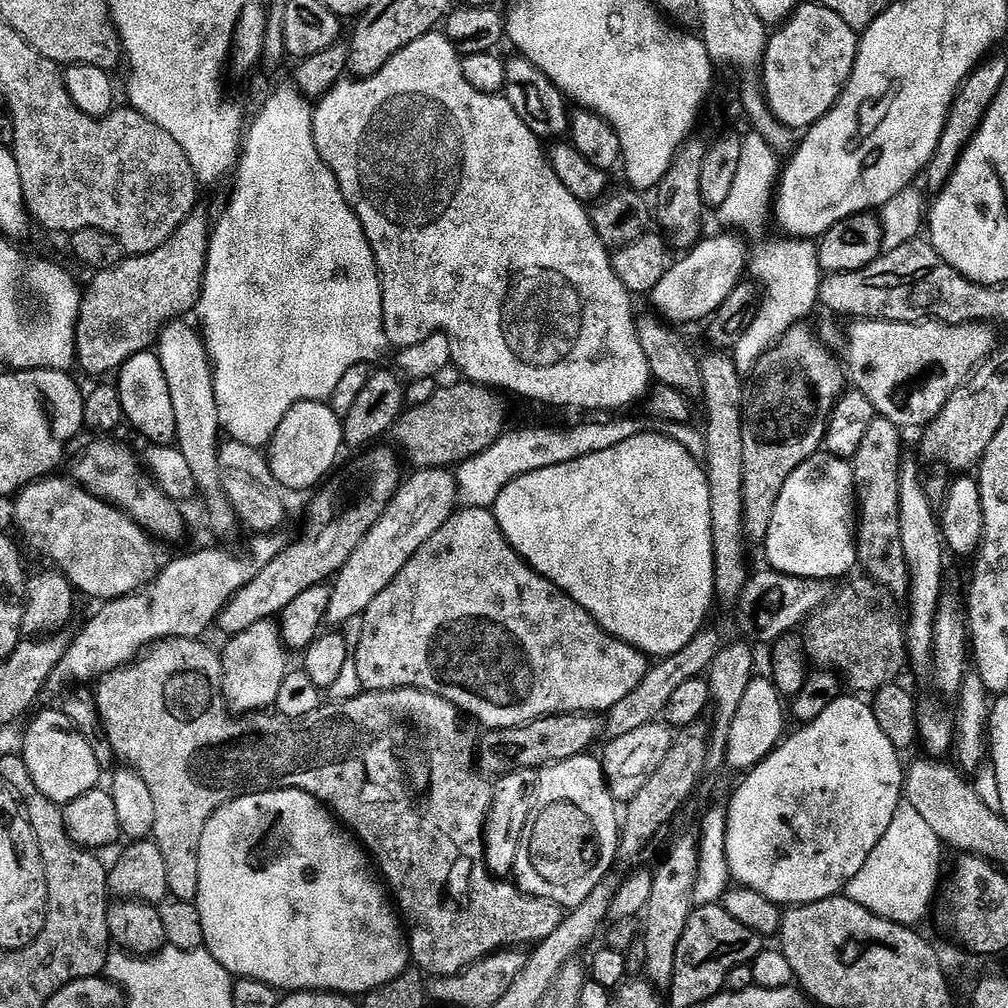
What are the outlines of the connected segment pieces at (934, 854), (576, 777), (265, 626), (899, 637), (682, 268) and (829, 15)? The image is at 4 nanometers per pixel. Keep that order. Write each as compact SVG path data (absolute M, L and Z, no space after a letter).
M901 802L898 810L894 810L894 818L890 818L890 826L886 826L886 834L882 834L878 846L874 846L870 858L866 858L866 866L862 866L846 885L846 894L875 916L895 924L919 925L919 920L927 916L929 919L941 883L940 851L942 845L938 834L930 830L930 825L914 806Z
M592 754L566 758L540 772L532 819L520 840L515 883L526 896L537 896L565 910L577 908L598 882L609 879L620 850L622 816L608 789L604 766Z
M273 619L263 620L226 643L220 666L224 673L224 700L229 711L244 714L275 705L280 686L290 670L281 625Z
M861 578L837 591L819 612L803 625L803 651L820 670L835 670L853 693L874 694L901 679L900 671L908 659L906 620L897 597L874 580Z
M739 235L712 236L701 239L680 261L673 263L668 272L654 286L650 300L657 313L673 326L692 324L695 320L707 321L726 302L726 298L741 283L744 272L744 244Z
M815 2L801 3L769 35L764 51L762 87L772 117L789 130L807 130L817 124L843 94L859 49L857 29L846 26L834 10L826 10Z

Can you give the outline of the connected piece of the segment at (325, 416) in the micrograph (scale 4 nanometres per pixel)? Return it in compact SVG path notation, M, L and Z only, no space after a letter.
M303 400L296 403L279 424L275 438L268 447L268 463L276 484L284 490L317 487L333 468L340 448L343 449L343 419L328 406L323 401Z

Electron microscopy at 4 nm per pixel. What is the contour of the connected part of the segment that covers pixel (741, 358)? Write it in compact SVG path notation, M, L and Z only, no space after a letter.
M808 238L783 239L777 244L766 245L764 256L756 260L755 279L762 285L762 299L759 301L758 311L749 320L748 327L734 345L736 369L742 374L751 373L764 357L764 353L788 329L807 321L804 319L820 304L822 273L816 253L817 245Z

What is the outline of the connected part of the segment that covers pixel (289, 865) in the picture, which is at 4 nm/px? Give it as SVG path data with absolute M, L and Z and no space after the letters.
M278 788L267 791L257 790L247 796L232 800L226 806L217 809L205 828L198 858L199 893L195 905L202 918L206 951L233 977L261 980L269 984L271 988L287 990L289 993L356 994L352 992L360 992L359 994L367 994L373 988L381 988L383 984L388 984L394 978L401 976L410 964L410 949L406 943L406 932L402 927L401 917L360 840L310 793L297 788Z

